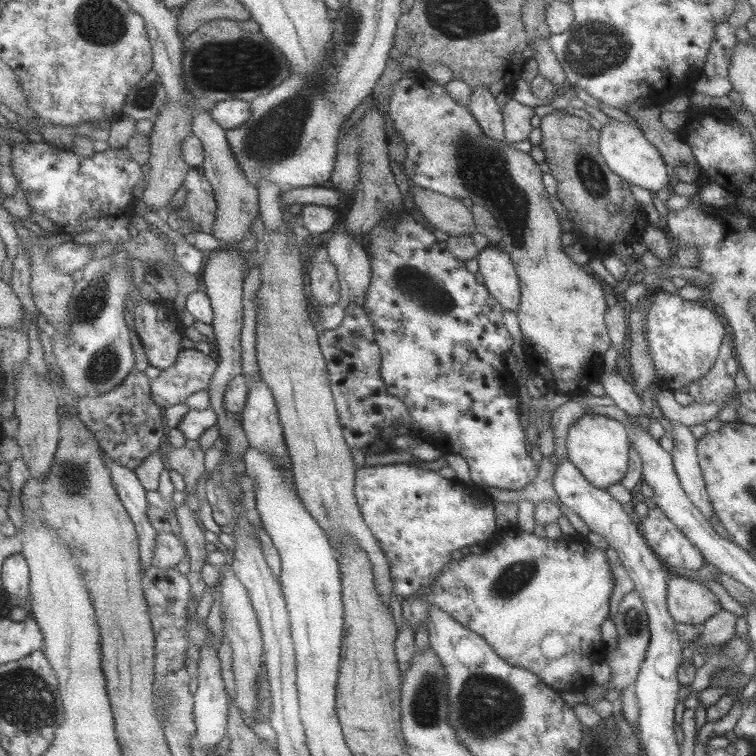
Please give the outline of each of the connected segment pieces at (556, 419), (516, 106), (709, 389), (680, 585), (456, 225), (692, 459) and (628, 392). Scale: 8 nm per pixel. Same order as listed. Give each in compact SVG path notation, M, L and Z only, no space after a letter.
M571 396L565 404L558 406L550 413L550 427L552 428L552 440L554 443L552 454L557 457L558 461L565 459L566 451L566 434L568 428L577 420L587 406L581 403L571 401Z
M510 97L501 111L504 130L503 140L507 144L527 140L540 113L535 108L520 104Z
M725 335L721 341L717 358L709 372L685 386L685 392L694 398L695 403L714 402L721 407L730 403L730 396L735 390L733 378L739 365L733 351L733 342L729 338L729 335Z
M672 575L667 581L667 597L665 606L671 618L676 623L699 625L705 622L713 614L721 611L717 596L701 585L701 580L688 578L687 576Z
M408 178L407 182L411 186L413 206L435 229L445 232L449 237L476 232L472 212L459 199L426 188L417 188Z
M670 422L673 448L670 452L672 466L679 484L689 501L699 512L711 521L714 516L711 502L706 494L705 484L696 456L697 440L691 435L689 426Z
M617 370L602 373L598 382L601 383L604 394L609 396L614 405L624 410L627 415L638 417L644 413L641 409L641 397L634 391L630 379L623 378Z

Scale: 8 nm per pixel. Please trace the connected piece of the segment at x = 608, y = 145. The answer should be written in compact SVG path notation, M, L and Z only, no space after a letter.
M611 119L608 124L602 125L598 132L598 151L611 172L630 185L640 186L651 192L663 187L668 188L671 181L667 178L666 164L658 150L643 136L640 128Z

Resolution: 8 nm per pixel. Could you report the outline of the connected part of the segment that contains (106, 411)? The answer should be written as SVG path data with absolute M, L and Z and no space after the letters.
M137 330L132 332L132 343L136 363L131 374L111 392L97 397L81 398L76 401L75 406L81 419L98 437L99 444L107 456L122 466L137 470L143 461L164 444L165 420L163 420L163 407L157 404L152 396L152 379L145 374L145 370L152 364Z

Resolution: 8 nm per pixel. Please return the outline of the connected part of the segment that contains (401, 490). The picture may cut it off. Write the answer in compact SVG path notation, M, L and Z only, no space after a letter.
M409 463L362 467L356 475L356 496L367 525L389 561L393 593L399 599L411 597L421 586L433 583L440 575L442 566L451 560L450 552L465 551L472 544L483 545L498 528L493 501L480 486L446 480L439 473L421 470Z

